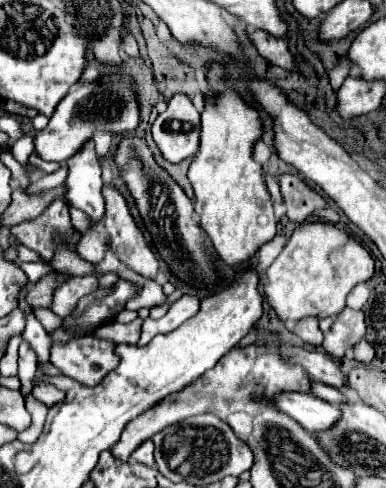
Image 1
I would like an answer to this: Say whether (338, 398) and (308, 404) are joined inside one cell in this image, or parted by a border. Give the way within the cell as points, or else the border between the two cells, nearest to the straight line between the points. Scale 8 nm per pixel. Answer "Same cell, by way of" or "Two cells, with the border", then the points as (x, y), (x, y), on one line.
Two cells, with the border (311, 394), (316, 395), (316, 397), (320, 397), (320, 399), (324, 399), (324, 401), (327, 401), (332, 405), (339, 406)

